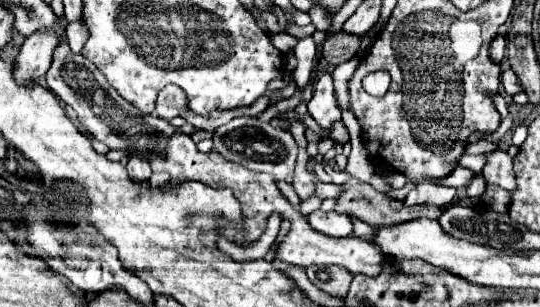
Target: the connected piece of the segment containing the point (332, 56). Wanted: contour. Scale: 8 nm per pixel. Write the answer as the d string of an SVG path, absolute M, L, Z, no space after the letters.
M337 32L333 36L329 36L323 44L323 58L337 66L337 64L343 64L347 60L351 60L355 54L357 54L357 48L359 48L359 42L361 38L353 36L353 34L347 34L347 32Z

